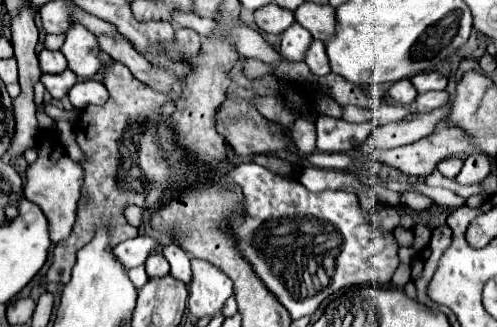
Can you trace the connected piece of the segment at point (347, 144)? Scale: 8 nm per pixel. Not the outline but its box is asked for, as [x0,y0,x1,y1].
[317,116,375,152]

